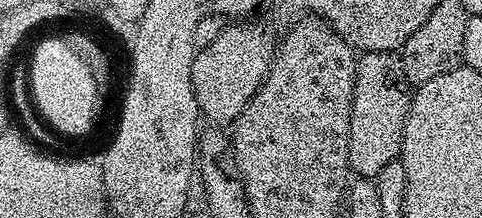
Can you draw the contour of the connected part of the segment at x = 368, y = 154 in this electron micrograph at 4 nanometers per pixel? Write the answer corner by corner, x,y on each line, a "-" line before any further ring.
371,50
358,57
349,129
349,168
354,175
376,179
387,164
398,161
410,101
411,87
396,53

